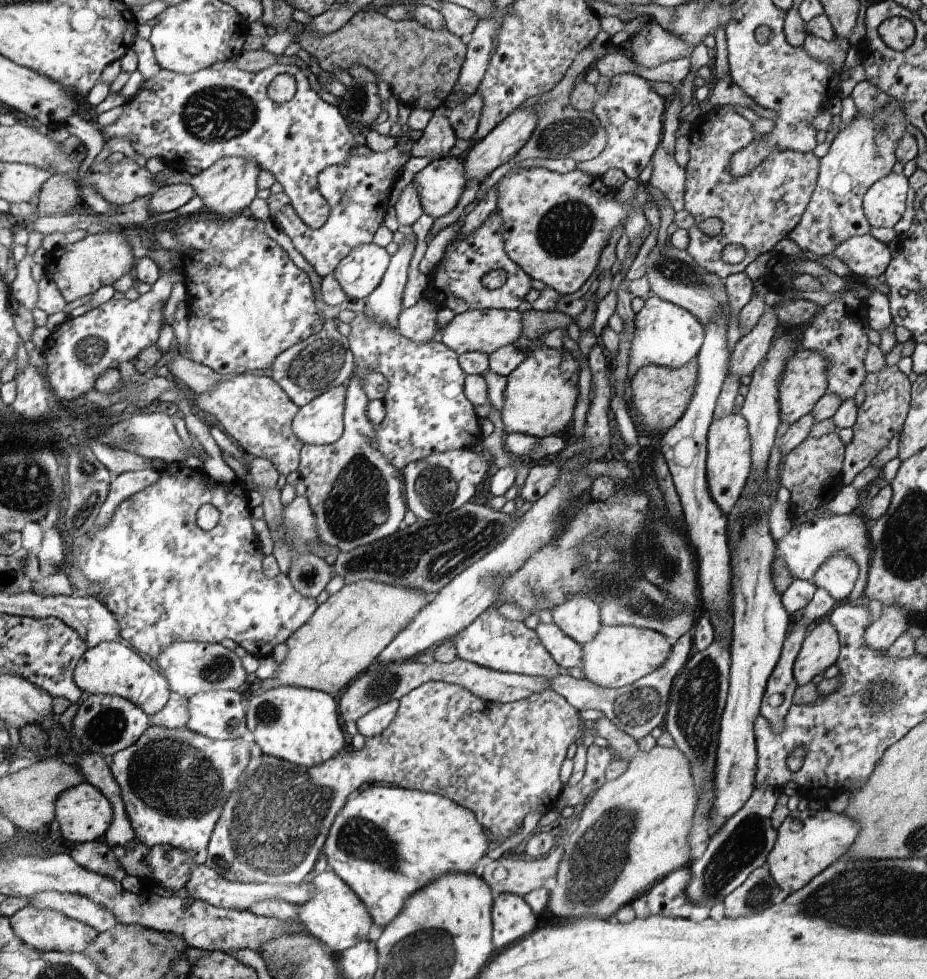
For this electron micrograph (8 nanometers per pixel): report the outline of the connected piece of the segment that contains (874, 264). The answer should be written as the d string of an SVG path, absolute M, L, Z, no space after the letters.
M856 235L842 244L837 244L834 252L829 254L844 262L852 273L864 278L883 279L890 264L892 252L886 243L871 235Z

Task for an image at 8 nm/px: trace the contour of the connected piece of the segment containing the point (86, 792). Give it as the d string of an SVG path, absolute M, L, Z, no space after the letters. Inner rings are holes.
M80 783L70 788L60 796L56 804L55 822L58 825L56 833L66 842L76 842L77 845L98 841L98 838L107 834L115 818L115 809L104 793L90 783Z

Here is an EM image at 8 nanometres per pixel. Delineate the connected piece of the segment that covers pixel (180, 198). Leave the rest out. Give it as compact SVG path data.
M173 183L159 187L148 200L147 210L152 212L170 212L184 206L196 195L196 190L187 184Z

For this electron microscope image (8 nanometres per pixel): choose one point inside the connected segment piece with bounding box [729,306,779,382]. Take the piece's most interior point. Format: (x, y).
(750, 351)

